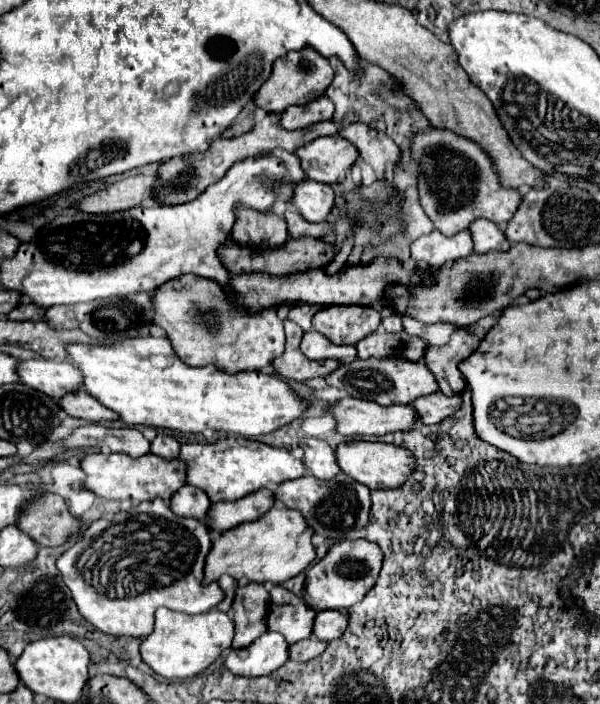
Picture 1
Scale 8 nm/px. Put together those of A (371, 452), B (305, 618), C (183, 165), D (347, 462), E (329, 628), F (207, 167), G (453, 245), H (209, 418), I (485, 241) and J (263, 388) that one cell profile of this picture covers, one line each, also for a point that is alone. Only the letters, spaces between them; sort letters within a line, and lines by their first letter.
A D
B
C F
E
G
H J
I

